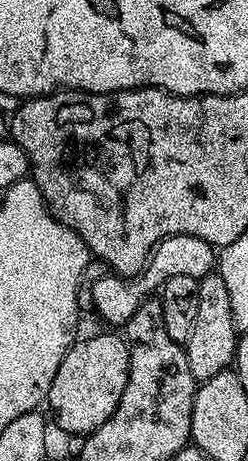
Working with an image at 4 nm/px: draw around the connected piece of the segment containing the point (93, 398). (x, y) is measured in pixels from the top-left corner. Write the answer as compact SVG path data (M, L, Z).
M120 334L93 335L82 343L81 340L74 342L70 347L55 373L55 381L51 381L47 400L54 421L67 434L91 435L111 417L111 413L115 413L129 376L129 349L129 344Z

